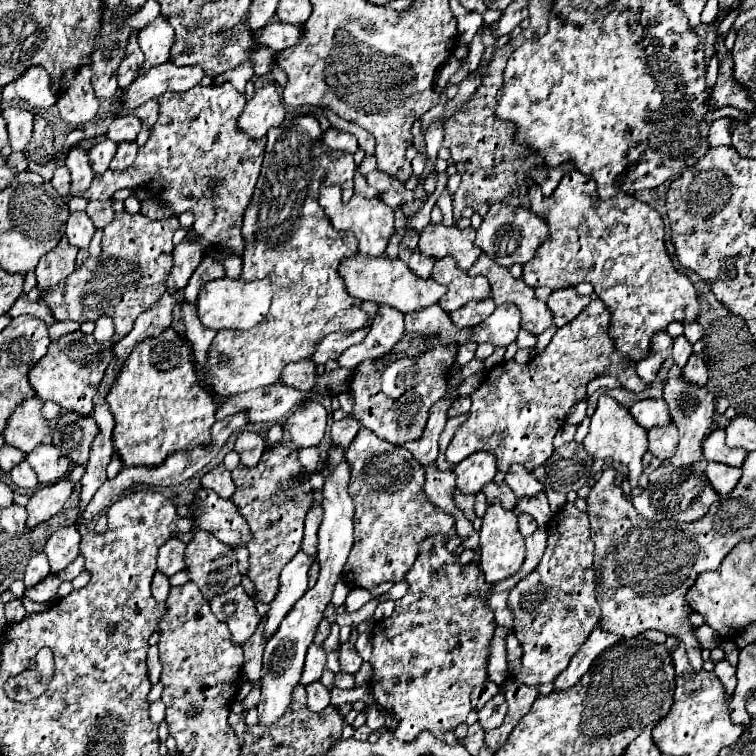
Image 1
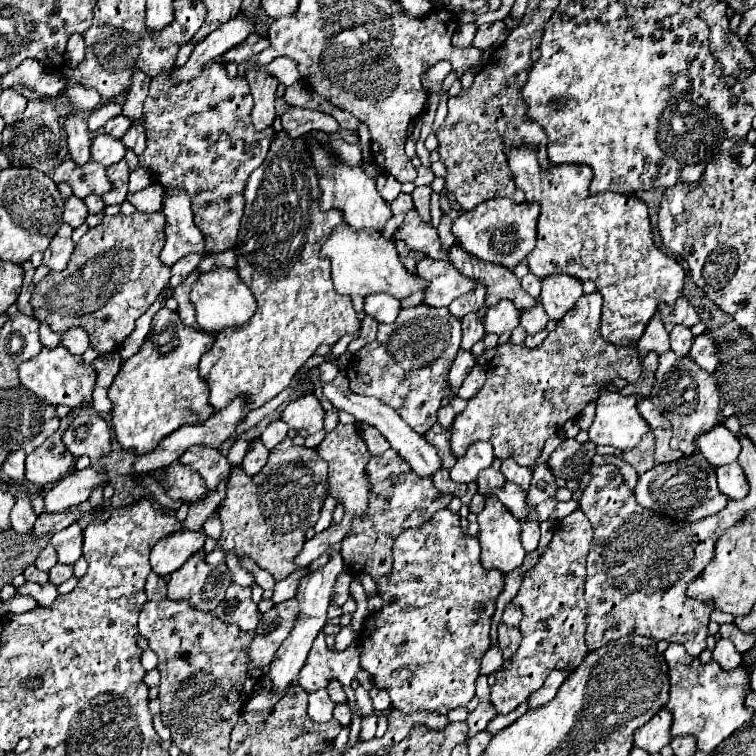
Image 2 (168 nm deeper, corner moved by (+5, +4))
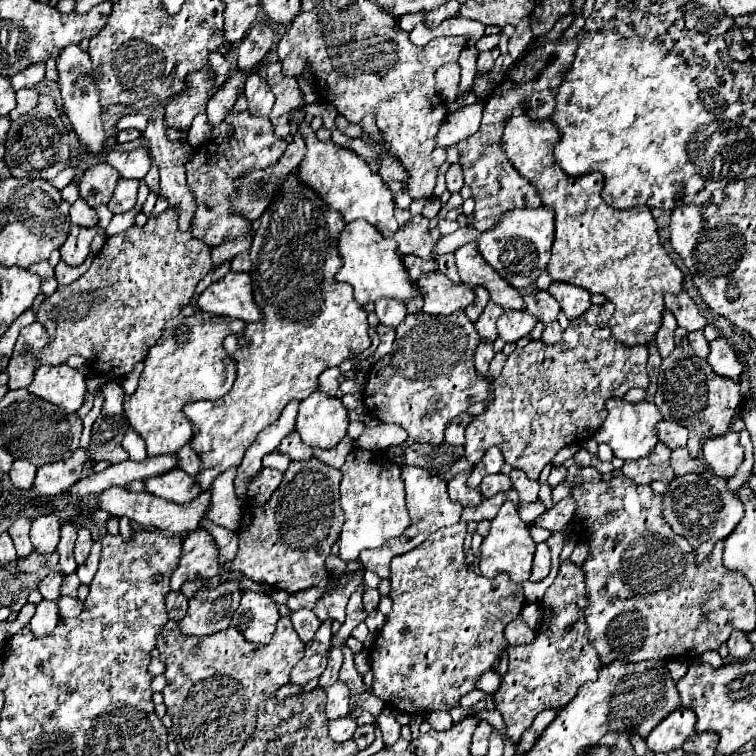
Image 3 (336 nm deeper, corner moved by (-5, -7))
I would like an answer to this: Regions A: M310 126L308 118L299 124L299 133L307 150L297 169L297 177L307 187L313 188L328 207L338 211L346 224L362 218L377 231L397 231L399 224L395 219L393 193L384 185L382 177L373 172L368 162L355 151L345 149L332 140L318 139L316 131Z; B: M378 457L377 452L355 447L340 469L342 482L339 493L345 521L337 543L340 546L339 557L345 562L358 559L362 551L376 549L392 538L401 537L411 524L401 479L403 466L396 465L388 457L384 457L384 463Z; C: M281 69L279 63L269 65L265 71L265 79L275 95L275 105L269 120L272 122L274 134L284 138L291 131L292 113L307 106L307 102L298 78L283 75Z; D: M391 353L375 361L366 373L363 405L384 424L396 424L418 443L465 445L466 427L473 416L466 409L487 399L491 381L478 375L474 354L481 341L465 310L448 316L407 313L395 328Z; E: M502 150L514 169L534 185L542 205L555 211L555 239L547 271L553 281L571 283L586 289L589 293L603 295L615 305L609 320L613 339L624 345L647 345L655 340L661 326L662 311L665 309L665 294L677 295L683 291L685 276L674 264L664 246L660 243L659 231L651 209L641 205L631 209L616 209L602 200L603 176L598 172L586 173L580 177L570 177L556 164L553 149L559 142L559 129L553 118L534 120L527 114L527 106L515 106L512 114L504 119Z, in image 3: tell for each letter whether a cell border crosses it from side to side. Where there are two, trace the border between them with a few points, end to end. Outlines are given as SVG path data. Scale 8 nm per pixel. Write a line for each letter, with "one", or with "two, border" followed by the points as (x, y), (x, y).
A: one
B: one
C: one
D: two, border (464, 412), (457, 414), (444, 428), (445, 441)
E: one

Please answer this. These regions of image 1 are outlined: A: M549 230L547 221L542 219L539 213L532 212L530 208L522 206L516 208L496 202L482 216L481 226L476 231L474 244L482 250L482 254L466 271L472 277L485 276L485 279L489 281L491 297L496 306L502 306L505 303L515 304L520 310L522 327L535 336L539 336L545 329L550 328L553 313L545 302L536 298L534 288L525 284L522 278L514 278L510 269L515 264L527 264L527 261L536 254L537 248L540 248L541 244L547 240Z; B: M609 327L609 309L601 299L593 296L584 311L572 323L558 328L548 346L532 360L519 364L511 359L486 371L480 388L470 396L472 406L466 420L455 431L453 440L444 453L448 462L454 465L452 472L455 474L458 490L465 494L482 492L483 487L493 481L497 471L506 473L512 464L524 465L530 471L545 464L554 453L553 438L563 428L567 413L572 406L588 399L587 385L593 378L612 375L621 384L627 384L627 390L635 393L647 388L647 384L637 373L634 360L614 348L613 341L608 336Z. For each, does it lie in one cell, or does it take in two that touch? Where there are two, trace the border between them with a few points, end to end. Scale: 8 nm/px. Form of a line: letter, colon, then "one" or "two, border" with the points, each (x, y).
A: two, border (482, 253), (484, 252), (494, 261), (505, 265), (509, 269)
B: two, border (454, 465), (467, 455), (482, 449), (489, 451), (493, 455), (498, 470)

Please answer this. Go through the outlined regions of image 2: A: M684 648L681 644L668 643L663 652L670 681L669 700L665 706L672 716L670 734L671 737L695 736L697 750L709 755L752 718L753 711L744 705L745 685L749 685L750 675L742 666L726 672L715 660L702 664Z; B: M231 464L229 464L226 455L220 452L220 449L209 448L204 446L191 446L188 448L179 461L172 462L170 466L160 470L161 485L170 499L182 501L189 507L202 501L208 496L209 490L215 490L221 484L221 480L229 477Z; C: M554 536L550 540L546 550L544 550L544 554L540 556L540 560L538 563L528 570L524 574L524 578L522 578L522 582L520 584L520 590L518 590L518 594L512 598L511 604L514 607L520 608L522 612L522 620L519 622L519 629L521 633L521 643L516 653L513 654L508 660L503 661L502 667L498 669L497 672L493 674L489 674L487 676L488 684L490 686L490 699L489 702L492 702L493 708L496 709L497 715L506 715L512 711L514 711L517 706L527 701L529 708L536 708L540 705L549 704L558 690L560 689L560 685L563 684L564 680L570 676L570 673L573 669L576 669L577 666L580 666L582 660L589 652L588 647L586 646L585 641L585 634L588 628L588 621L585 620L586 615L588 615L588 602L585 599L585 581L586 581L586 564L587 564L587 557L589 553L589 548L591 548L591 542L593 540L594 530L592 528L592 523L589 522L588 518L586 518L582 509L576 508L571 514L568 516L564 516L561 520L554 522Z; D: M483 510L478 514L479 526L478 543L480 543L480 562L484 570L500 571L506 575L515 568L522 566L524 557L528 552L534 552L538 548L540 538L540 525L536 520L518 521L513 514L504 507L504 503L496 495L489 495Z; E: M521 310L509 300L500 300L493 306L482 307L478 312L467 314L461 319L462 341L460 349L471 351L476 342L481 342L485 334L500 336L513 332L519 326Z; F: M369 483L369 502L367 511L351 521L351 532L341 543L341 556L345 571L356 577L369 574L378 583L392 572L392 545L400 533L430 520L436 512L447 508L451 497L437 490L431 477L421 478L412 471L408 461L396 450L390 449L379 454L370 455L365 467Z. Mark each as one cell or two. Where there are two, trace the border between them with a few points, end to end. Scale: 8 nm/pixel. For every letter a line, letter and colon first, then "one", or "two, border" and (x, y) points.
A: one
B: two, border (179, 460), (181, 463), (191, 467), (209, 489)
C: two, border (572, 669), (569, 666), (566, 668), (555, 668), (527, 700)
D: two, border (521, 521), (519, 537), (522, 547), (527, 552)
E: two, border (487, 307), (483, 315), (485, 333)
F: one

